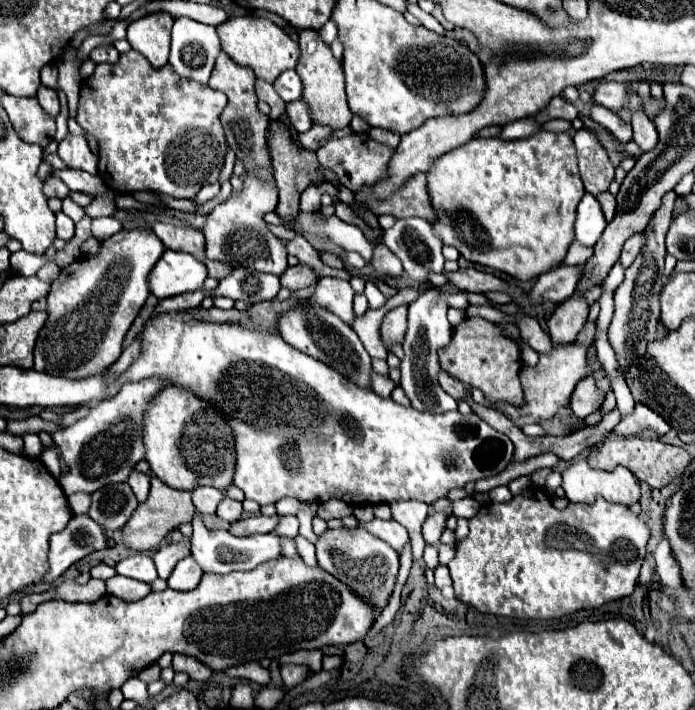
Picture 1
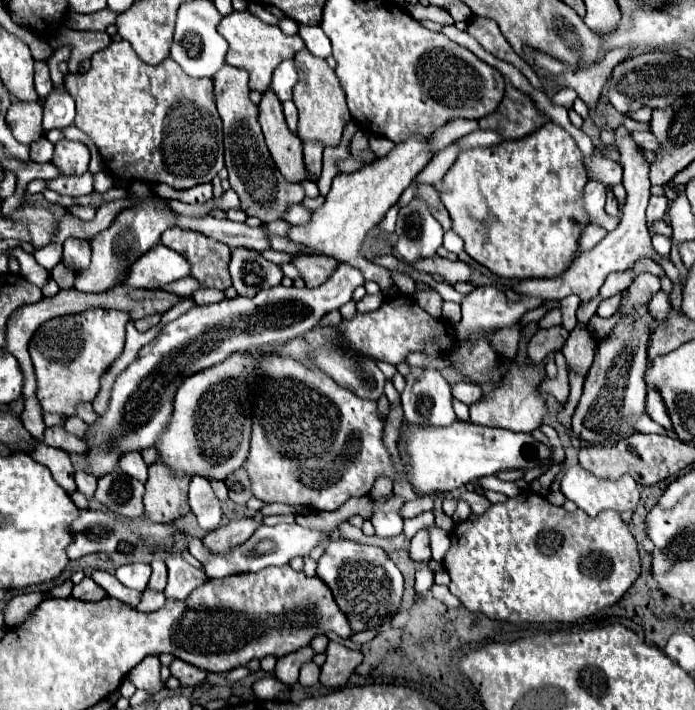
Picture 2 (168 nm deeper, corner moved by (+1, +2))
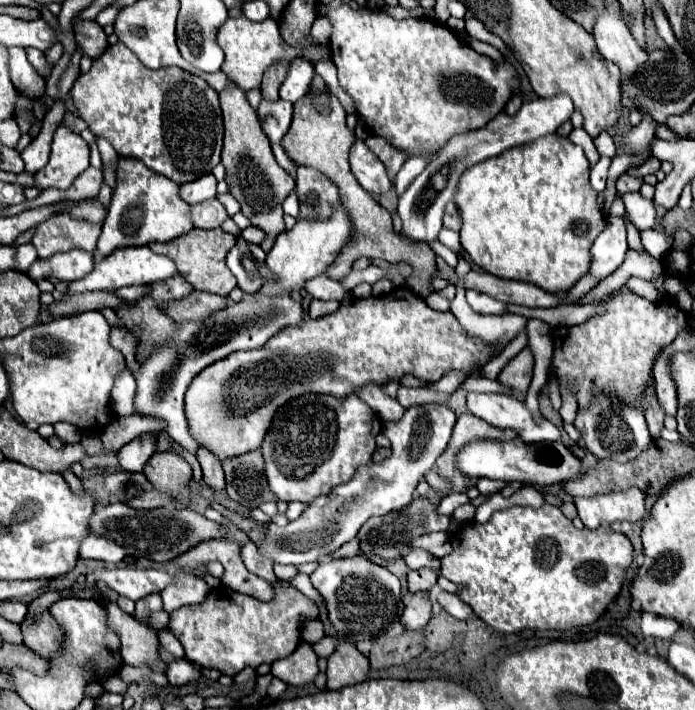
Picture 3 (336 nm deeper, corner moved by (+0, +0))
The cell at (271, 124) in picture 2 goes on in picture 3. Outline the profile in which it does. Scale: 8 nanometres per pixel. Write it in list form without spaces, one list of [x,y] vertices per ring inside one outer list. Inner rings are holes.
[[[277,63],[277,65],[271,65],[265,75],[263,75],[263,85],[261,85],[261,91],[263,91],[263,99],[279,99],[277,91],[283,83],[283,75],[287,75],[287,63]]]

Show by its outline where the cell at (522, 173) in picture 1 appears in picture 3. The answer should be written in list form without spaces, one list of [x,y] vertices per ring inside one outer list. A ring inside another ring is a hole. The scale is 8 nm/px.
[[[547,135],[469,167],[459,181],[455,203],[463,219],[461,245],[481,269],[501,279],[537,285],[551,293],[567,293],[587,275],[591,267],[591,245],[607,221],[597,207],[597,191],[589,185],[589,161],[583,149],[557,135]]]

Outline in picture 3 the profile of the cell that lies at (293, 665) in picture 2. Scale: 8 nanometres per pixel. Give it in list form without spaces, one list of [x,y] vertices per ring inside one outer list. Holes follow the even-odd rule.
[[[305,641],[299,643],[297,651],[293,651],[291,655],[277,659],[271,665],[271,673],[273,677],[285,681],[287,685],[305,685],[311,683],[319,669],[317,669],[317,655],[311,649],[311,645],[307,645]]]

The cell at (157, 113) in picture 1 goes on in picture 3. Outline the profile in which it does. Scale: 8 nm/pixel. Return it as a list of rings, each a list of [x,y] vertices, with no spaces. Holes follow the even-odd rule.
[[[115,43],[93,61],[89,73],[77,77],[71,95],[75,107],[81,113],[81,119],[87,121],[93,135],[105,137],[121,157],[141,159],[149,169],[173,179],[179,185],[211,173],[213,167],[221,161],[223,119],[219,99],[215,89],[209,87],[209,83],[199,75],[179,67],[161,67],[155,71],[147,69],[129,47]]]

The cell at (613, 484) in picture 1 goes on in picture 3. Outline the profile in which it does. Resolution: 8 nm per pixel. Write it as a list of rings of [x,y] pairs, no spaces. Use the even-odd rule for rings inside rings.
[[[631,487],[619,493],[575,497],[575,507],[579,511],[579,519],[591,531],[601,525],[611,525],[613,521],[637,523],[645,517],[645,493]]]

